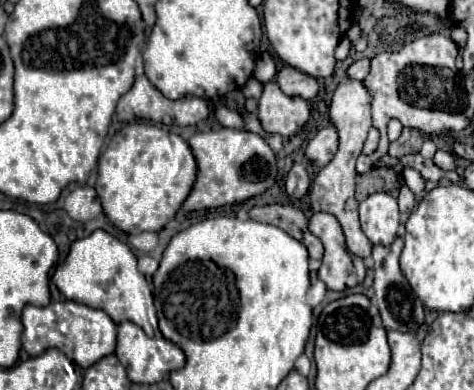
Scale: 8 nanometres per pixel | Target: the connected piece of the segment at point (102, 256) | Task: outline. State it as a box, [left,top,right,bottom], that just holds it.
[51,229,158,337]

